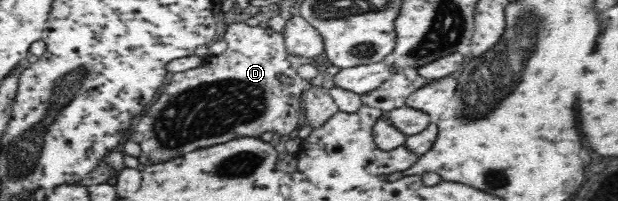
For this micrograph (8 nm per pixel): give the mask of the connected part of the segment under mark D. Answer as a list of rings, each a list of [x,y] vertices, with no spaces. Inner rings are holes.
[[[246,22],[232,23],[228,25],[225,32],[224,40],[228,44],[228,49],[224,53],[218,56],[207,56],[200,67],[172,73],[168,85],[164,85],[164,89],[161,88],[156,102],[140,115],[138,123],[133,123],[129,141],[138,143],[144,155],[152,163],[164,163],[164,161],[170,161],[172,157],[180,157],[182,153],[226,143],[230,139],[244,137],[244,135],[259,137],[264,131],[272,131],[277,137],[289,134],[298,127],[300,115],[302,115],[300,97],[304,87],[309,83],[298,74],[298,68],[304,64],[312,64],[316,67],[314,58],[290,55],[286,50],[283,33],[276,33],[269,26],[263,28],[250,26]],[[278,73],[292,77],[292,85],[282,85],[276,79]]]

